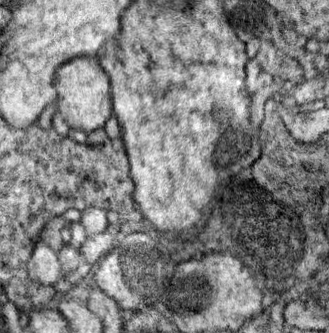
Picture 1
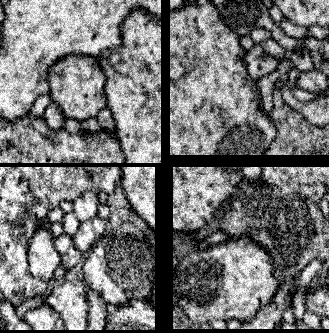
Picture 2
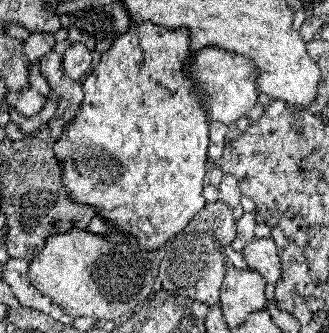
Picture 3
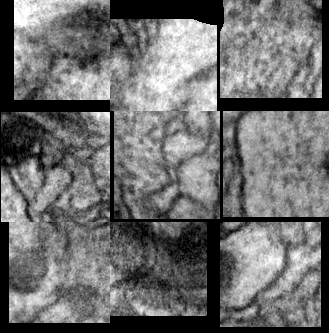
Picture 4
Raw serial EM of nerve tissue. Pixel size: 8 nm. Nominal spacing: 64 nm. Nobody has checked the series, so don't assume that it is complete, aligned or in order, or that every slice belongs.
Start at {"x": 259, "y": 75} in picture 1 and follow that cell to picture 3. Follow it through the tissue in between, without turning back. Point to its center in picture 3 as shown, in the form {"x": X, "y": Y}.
{"x": 76, "y": 63}

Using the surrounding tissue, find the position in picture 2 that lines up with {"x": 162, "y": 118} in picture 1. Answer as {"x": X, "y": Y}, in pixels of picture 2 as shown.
{"x": 154, "y": 118}

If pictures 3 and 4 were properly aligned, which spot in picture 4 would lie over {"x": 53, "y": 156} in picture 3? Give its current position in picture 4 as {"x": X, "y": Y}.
{"x": 65, "y": 250}

